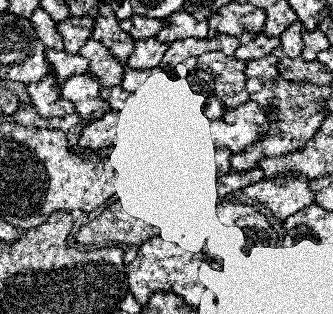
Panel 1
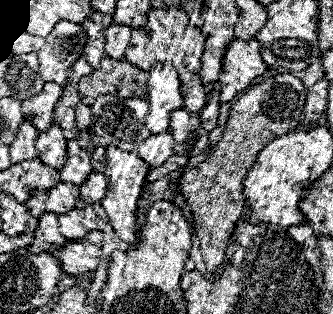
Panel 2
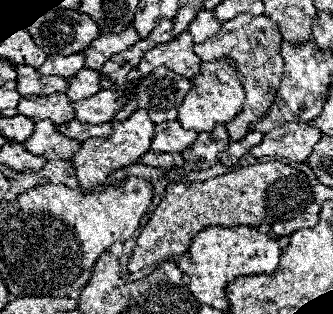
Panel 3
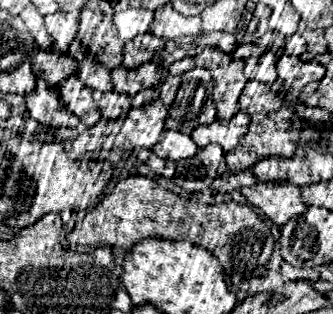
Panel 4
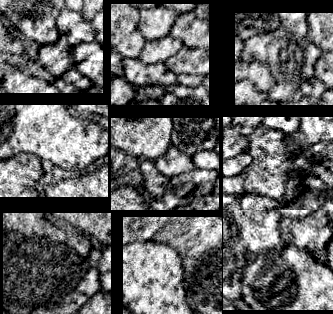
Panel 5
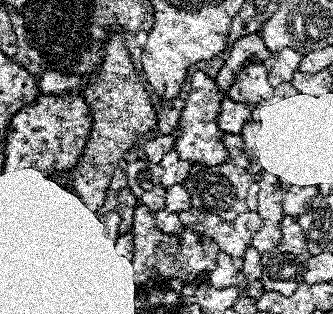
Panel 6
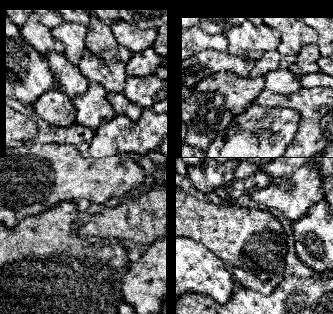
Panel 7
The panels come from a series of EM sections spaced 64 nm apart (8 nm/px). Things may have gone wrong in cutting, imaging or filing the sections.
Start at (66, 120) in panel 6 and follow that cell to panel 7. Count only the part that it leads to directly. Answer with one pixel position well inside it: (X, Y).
(184, 265)

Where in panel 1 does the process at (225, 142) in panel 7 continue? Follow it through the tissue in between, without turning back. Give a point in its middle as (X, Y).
(241, 127)

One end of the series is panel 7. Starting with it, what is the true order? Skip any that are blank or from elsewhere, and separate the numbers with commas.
7, 3, 1, 2, 4, 5, 6

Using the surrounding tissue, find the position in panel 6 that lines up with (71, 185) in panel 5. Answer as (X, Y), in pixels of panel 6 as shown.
(124, 64)

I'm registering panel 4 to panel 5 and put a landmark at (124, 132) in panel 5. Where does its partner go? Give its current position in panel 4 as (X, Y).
(113, 136)

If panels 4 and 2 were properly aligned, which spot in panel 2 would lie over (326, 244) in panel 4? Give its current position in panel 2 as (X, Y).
(298, 32)

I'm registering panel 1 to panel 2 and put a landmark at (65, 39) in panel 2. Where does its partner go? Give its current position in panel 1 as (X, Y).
(250, 19)

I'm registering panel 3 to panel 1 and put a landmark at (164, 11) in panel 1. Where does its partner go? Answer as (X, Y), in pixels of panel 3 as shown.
(81, 43)

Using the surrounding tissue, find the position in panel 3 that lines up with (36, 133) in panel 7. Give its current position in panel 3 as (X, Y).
(13, 183)

